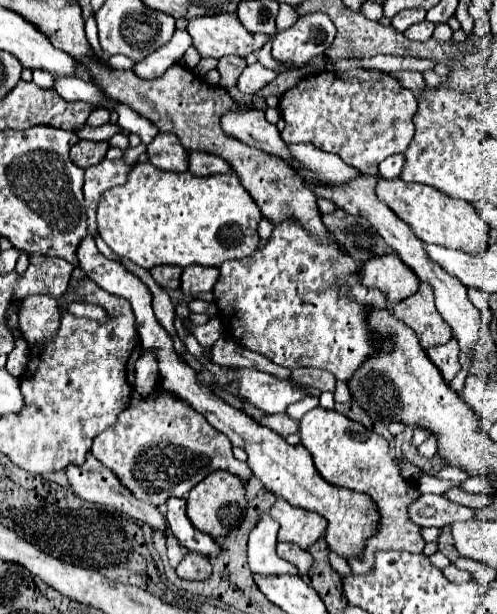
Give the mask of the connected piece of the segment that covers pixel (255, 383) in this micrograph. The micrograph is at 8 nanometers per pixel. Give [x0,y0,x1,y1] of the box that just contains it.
[237,367,305,415]

